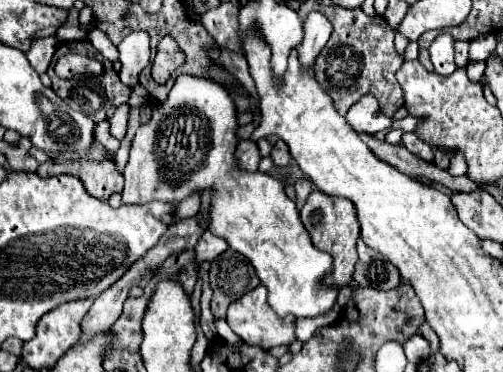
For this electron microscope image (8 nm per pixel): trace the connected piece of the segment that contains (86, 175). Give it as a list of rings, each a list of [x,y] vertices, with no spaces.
[[[76,159],[76,161],[46,161],[42,163],[36,173],[40,177],[52,177],[52,175],[76,175],[78,179],[82,179],[84,187],[88,189],[90,195],[100,197],[100,199],[108,199],[110,193],[120,191],[124,185],[124,177],[120,171],[116,171],[116,167],[108,167],[106,162],[97,162],[86,159]]]

